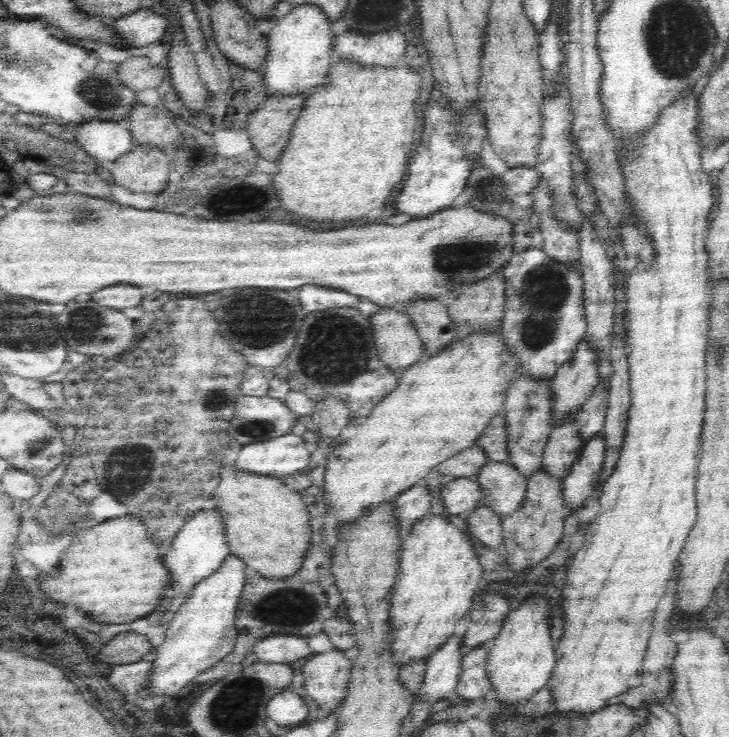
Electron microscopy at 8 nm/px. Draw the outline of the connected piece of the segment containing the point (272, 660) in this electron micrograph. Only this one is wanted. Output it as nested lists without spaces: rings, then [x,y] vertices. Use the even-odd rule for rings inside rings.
[[[272,636],[258,642],[252,648],[251,654],[256,658],[256,663],[290,665],[295,660],[314,656],[314,651],[308,643],[306,637]]]

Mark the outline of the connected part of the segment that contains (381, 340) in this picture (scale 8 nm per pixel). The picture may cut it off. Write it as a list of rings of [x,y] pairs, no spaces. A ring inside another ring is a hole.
[[[379,306],[372,320],[372,338],[384,366],[398,374],[426,358],[425,346],[404,312]]]

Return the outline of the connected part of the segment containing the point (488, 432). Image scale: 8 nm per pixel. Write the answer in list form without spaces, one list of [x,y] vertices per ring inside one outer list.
[[[502,415],[492,418],[483,433],[476,439],[475,444],[484,451],[487,460],[492,462],[508,461],[506,418]]]

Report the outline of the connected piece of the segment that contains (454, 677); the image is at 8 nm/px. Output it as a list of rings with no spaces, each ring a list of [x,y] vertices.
[[[454,634],[428,658],[422,688],[415,694],[415,698],[425,700],[432,705],[440,700],[454,701],[454,692],[462,672],[463,642],[464,636],[459,638]]]

